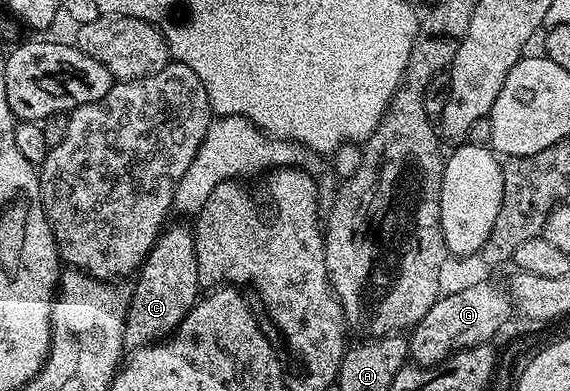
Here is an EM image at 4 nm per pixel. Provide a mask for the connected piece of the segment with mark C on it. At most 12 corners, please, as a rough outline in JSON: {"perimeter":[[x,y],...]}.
{"perimeter":[[165,226],[140,264],[125,348],[168,338],[202,284],[191,226]]}

